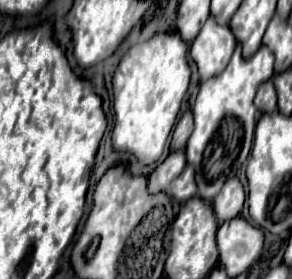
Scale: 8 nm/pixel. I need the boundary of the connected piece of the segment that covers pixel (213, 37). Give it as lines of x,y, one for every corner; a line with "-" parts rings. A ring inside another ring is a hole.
208,17
198,37
190,45
190,55
198,65
200,79
206,81
224,71
234,47
236,39
232,31
226,25
218,25
214,17

